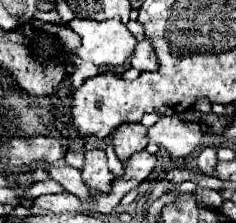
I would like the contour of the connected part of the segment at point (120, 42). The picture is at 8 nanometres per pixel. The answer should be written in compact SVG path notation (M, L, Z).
M75 17L67 25L81 35L81 47L75 51L77 57L89 59L99 67L119 67L135 51L137 39L119 17L107 21Z

